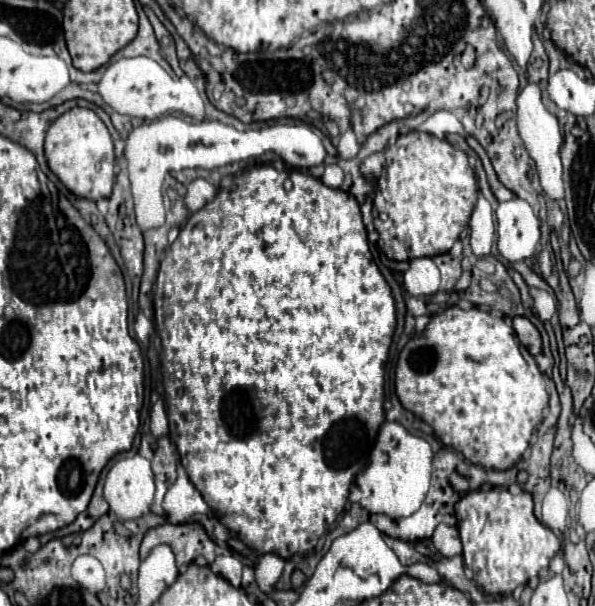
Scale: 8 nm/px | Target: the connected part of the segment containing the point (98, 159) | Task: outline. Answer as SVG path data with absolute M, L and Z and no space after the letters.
M74 107L60 115L46 131L46 160L50 171L74 195L98 201L110 197L114 187L114 145L106 125L92 109Z

